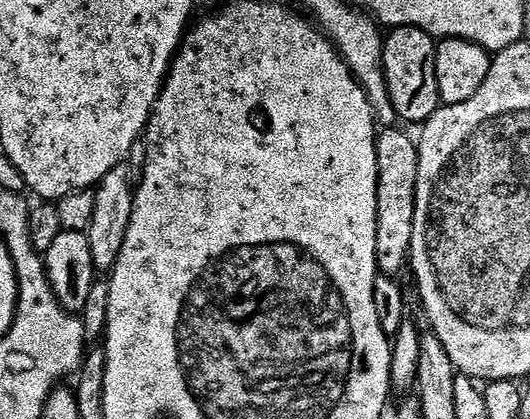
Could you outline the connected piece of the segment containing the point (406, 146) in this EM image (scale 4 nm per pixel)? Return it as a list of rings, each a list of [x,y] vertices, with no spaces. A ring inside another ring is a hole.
[[[387,127],[378,134],[379,146],[379,226],[377,227],[377,263],[384,277],[398,278],[399,272],[408,266],[415,222],[415,192],[419,170],[419,150],[413,137],[402,133],[399,127]]]

